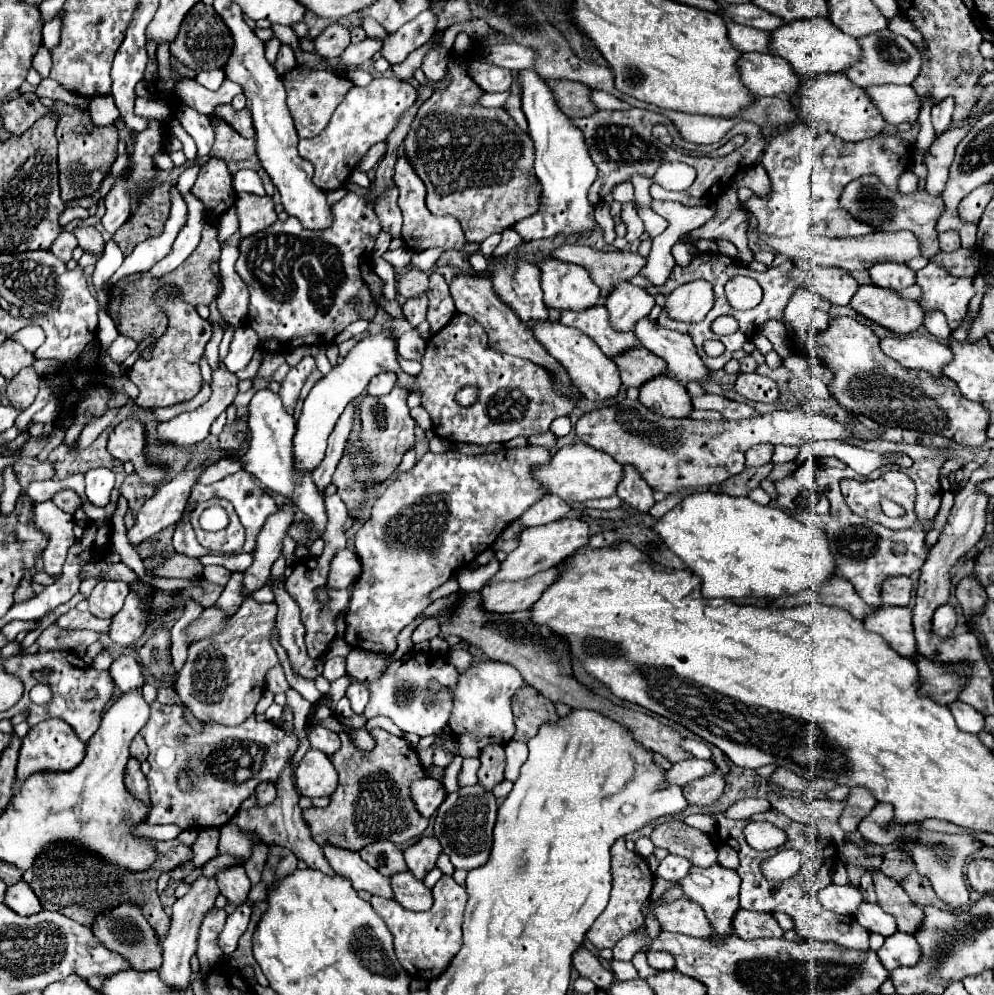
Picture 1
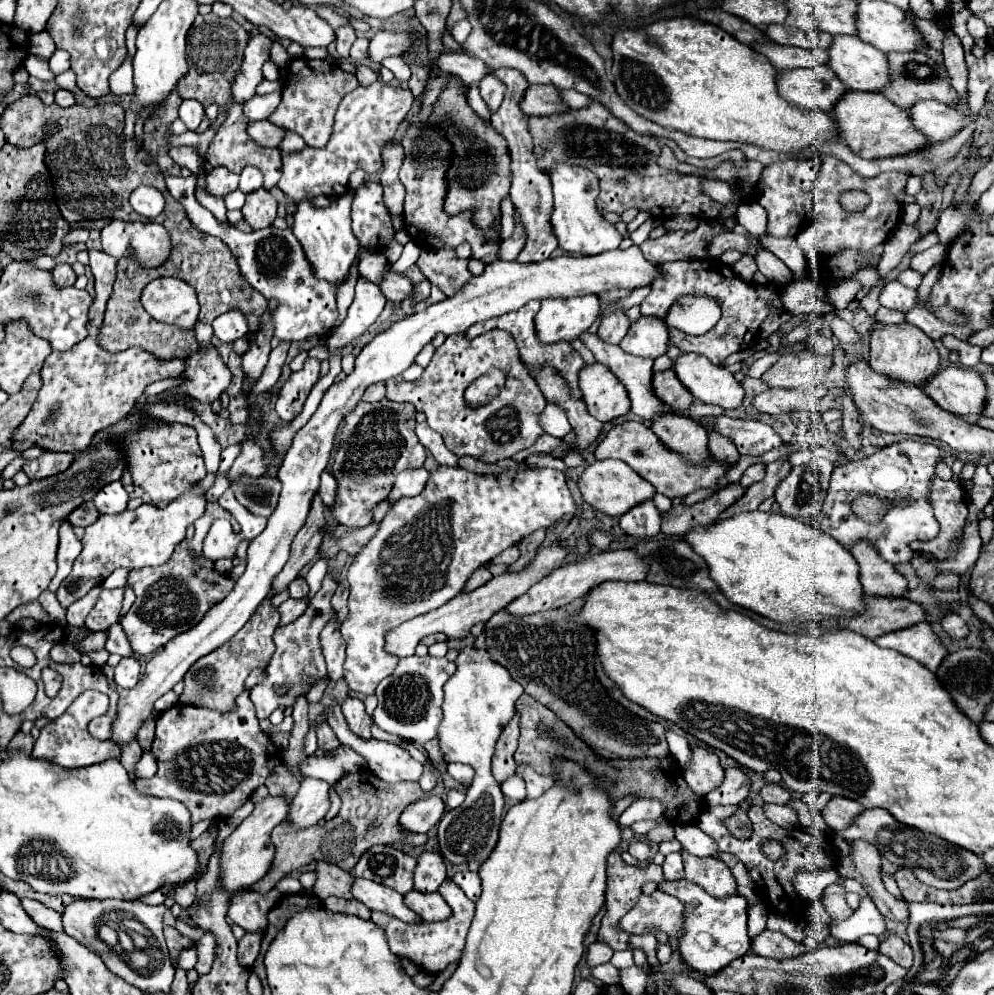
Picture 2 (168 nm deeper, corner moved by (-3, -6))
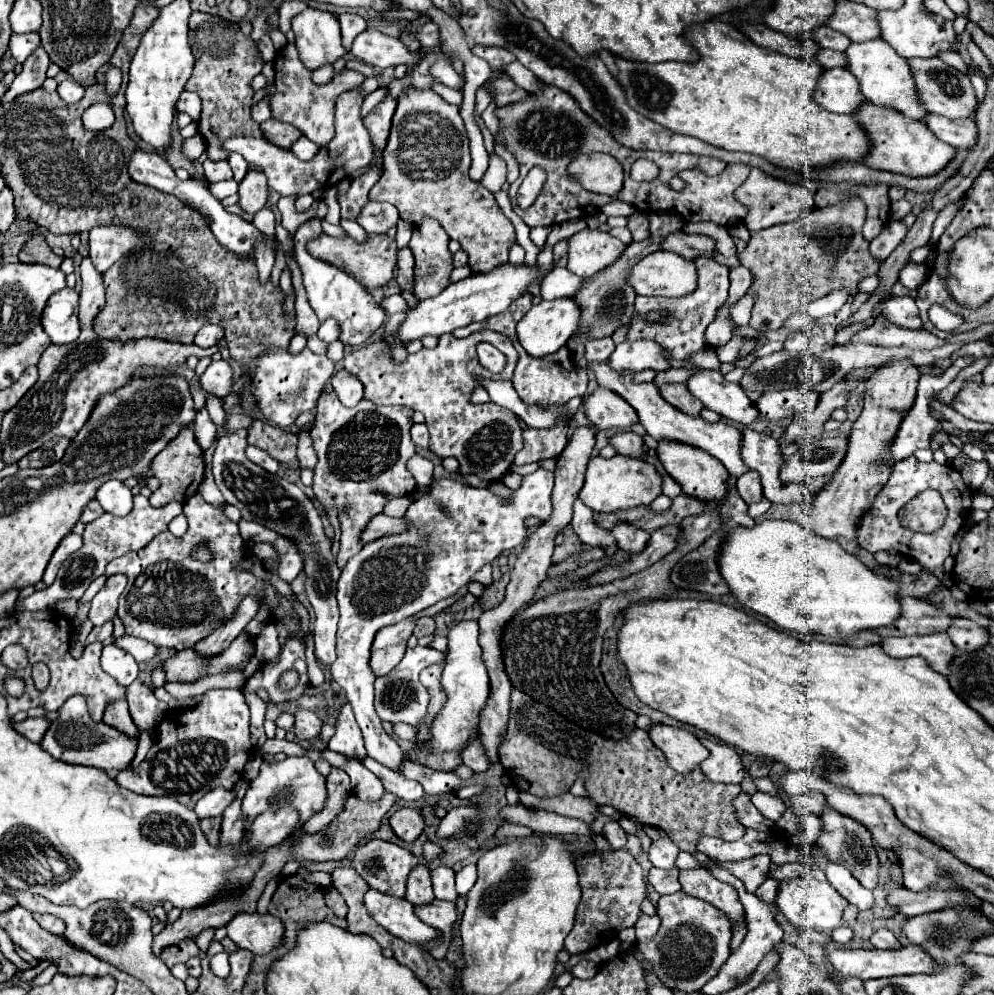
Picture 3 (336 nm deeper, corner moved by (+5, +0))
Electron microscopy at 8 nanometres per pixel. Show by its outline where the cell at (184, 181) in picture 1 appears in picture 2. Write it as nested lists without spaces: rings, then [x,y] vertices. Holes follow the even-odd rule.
[[[183,99],[181,107],[179,107],[179,119],[187,125],[187,129],[191,131],[197,131],[199,123],[201,123],[201,117],[203,117],[205,109],[199,101],[195,99]]]

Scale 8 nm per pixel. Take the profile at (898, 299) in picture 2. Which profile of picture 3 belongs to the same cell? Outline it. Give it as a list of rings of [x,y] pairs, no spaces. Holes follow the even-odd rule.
[[[889,297],[883,305],[883,313],[887,321],[899,325],[903,329],[923,329],[923,321],[919,317],[919,309],[915,299],[911,297]]]

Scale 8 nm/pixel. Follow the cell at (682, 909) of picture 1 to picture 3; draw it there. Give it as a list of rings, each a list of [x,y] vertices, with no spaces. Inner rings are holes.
[[[623,849],[595,853],[575,859],[581,887],[581,901],[575,915],[575,925],[565,939],[565,949],[571,955],[583,955],[607,943],[609,937],[615,937],[621,929],[633,927],[641,915],[641,901],[647,895],[643,883],[643,869],[637,861]]]

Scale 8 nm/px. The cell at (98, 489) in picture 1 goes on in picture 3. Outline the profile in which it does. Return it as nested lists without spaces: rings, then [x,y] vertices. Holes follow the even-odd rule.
[[[107,481],[97,491],[97,501],[101,507],[117,517],[125,517],[133,509],[133,493],[123,481]]]

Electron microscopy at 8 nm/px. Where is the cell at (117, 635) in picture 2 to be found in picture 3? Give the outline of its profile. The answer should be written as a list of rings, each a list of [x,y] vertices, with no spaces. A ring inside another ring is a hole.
[[[121,637],[121,639],[115,639],[115,643],[125,649],[127,653],[131,653],[135,657],[137,663],[145,663],[145,661],[151,661],[155,655],[157,655],[157,647],[145,639],[139,639],[139,637]]]

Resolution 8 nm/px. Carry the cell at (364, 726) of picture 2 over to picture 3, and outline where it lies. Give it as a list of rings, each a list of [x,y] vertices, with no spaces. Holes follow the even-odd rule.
[[[349,703],[341,707],[339,721],[337,721],[337,733],[329,741],[329,749],[335,753],[341,753],[345,757],[351,757],[351,759],[365,759],[367,757],[365,747],[363,747],[361,729],[355,721],[355,715],[353,715],[353,709]]]

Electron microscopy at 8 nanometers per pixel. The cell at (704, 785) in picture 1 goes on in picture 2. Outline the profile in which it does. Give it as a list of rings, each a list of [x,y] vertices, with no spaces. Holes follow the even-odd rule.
[[[693,747],[693,759],[683,769],[683,777],[695,795],[705,797],[723,783],[725,771],[713,751],[707,751],[705,747]]]

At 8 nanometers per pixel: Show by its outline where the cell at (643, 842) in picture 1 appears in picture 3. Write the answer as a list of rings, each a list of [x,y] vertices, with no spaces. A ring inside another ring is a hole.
[[[607,823],[603,827],[603,837],[609,841],[611,849],[623,849],[623,845],[627,841],[627,833],[621,829],[619,823]]]

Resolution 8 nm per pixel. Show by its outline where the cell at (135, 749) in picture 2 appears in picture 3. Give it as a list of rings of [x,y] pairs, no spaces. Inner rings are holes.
[[[121,699],[121,701],[113,701],[105,707],[105,713],[103,713],[103,721],[107,725],[113,725],[115,729],[121,729],[133,737],[139,735],[139,729],[133,725],[133,719],[129,717],[129,711],[127,711],[127,701]]]

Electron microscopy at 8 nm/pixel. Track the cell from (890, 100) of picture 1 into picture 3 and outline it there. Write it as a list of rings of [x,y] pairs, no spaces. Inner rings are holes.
[[[929,115],[927,127],[945,143],[953,147],[971,149],[977,143],[977,125],[973,119],[945,119],[939,115]]]

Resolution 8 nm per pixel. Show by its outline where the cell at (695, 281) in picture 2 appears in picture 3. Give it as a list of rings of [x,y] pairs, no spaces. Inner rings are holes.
[[[707,257],[695,259],[694,263],[698,274],[698,286],[689,297],[666,298],[636,295],[634,307],[637,313],[663,309],[663,311],[669,311],[673,317],[665,325],[645,325],[645,321],[637,319],[627,331],[627,341],[637,341],[637,339],[655,341],[663,349],[667,349],[675,361],[683,361],[691,353],[697,353],[699,349],[703,349],[705,329],[715,319],[717,311],[725,305],[727,293],[729,293],[729,269]]]

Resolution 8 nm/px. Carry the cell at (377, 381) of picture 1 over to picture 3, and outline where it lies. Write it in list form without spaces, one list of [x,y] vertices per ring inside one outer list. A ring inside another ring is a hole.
[[[343,367],[333,375],[331,385],[333,385],[333,391],[337,393],[339,401],[345,407],[353,407],[353,405],[357,405],[363,399],[363,385],[361,385],[361,381],[357,381],[357,377],[353,377],[353,373],[345,371]]]

